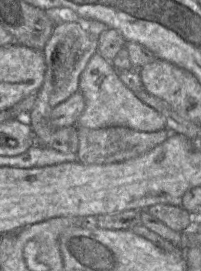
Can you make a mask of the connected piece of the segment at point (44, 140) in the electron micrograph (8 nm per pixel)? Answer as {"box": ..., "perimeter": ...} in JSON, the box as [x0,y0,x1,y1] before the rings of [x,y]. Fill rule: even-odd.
{"box":[25,19,107,146],"perimeter":[[[92,19],[65,22],[55,26],[52,35],[42,50],[46,63],[44,81],[32,110],[25,117],[32,128],[37,144],[50,146],[52,134],[56,130],[51,124],[50,114],[54,107],[79,91],[80,75],[90,58],[98,52],[100,34],[107,28],[104,23]]]}

